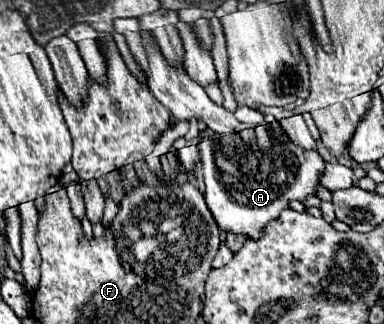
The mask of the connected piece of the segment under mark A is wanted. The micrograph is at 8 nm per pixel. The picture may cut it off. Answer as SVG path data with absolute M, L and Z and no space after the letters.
M278 122L206 138L198 144L198 150L206 182L206 206L218 228L248 240L258 240L268 222L288 208L290 200L304 202L308 196L314 196L320 172L324 170L322 156L316 150L294 146Z

